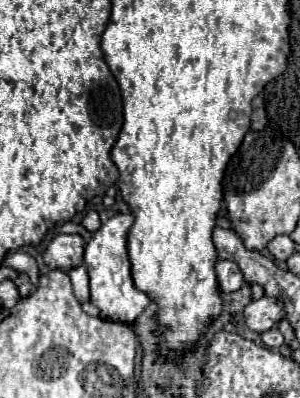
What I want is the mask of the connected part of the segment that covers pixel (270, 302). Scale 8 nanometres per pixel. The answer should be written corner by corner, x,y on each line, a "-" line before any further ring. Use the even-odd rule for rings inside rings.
264,295
258,301
252,301
246,309
244,309
244,317
246,317
246,325
256,331
256,333
264,333
272,327
276,327
284,317
284,303
280,299
272,299
268,295

